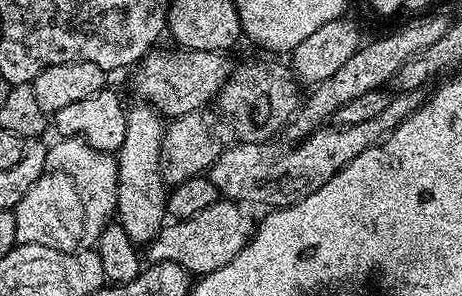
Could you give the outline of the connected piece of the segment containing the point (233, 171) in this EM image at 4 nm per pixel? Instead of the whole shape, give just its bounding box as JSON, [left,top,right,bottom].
[208,92,423,208]

